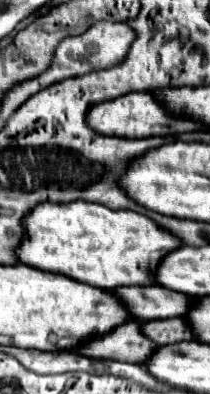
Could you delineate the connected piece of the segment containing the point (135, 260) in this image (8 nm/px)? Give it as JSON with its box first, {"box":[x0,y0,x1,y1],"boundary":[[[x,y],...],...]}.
{"box":[18,201,180,289],"boundary":[[[72,201],[70,205],[36,205],[26,213],[26,237],[22,237],[22,245],[18,245],[18,261],[42,269],[48,273],[62,273],[78,283],[98,285],[100,289],[114,289],[122,285],[152,285],[152,269],[158,261],[180,247],[180,241],[158,227],[152,219],[134,213],[134,211],[112,211],[98,203],[88,201]]]}

